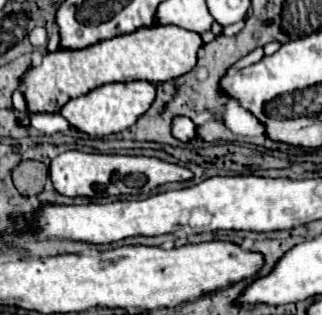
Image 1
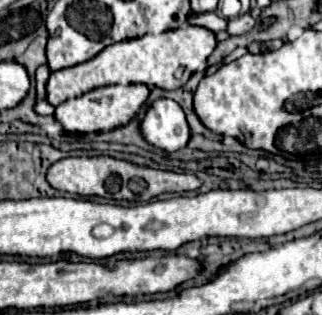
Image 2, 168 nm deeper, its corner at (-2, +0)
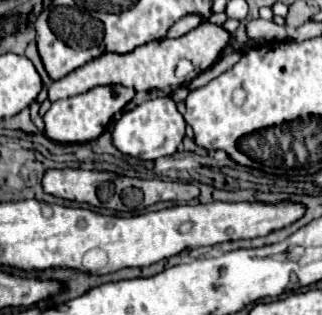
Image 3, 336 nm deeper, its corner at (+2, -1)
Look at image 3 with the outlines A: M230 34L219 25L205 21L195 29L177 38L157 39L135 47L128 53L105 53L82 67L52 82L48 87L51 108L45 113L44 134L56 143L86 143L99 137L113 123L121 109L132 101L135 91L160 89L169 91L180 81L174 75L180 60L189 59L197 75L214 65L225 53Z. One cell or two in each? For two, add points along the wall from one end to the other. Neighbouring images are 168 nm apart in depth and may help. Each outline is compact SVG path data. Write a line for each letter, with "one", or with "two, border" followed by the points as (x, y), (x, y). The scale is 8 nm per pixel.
A: two, border (134, 91), (120, 84), (99, 85), (52, 102)

